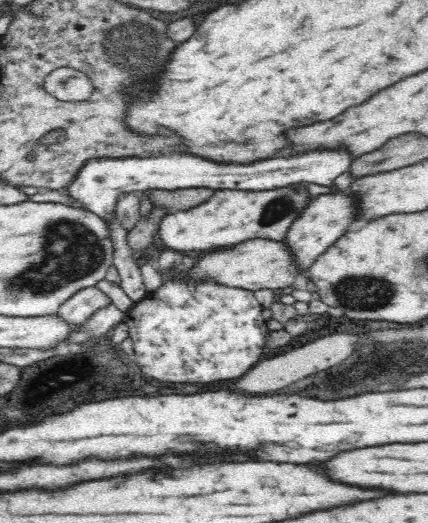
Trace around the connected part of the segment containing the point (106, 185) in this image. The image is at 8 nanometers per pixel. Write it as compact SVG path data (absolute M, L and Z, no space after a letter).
M346 145L337 147L318 147L304 154L294 154L286 158L256 162L252 166L216 166L194 156L158 156L156 158L131 157L126 160L114 158L94 158L82 166L74 182L68 186L70 196L83 202L88 211L97 214L107 224L113 245L113 264L120 277L119 286L134 305L142 302L148 290L140 273L140 258L135 257L127 243L127 230L116 218L116 202L122 194L135 192L140 194L150 189L176 190L176 188L230 188L230 190L263 191L272 190L299 183L318 184L333 187L338 175L350 171L354 164L354 153Z

